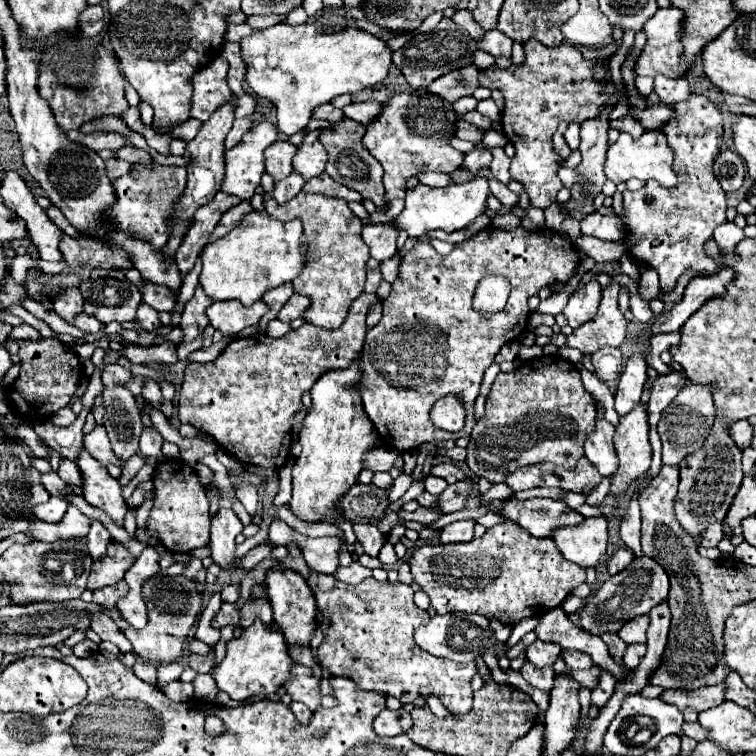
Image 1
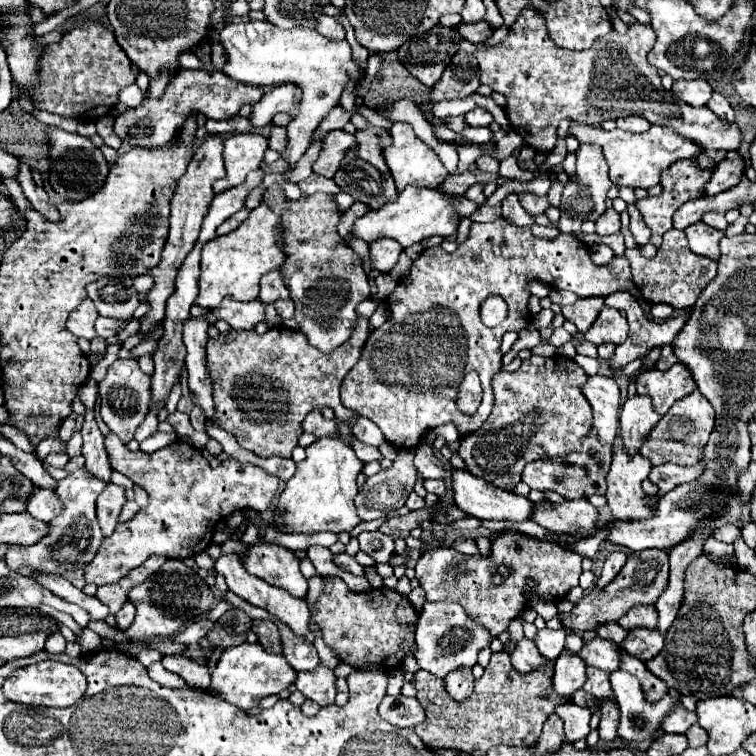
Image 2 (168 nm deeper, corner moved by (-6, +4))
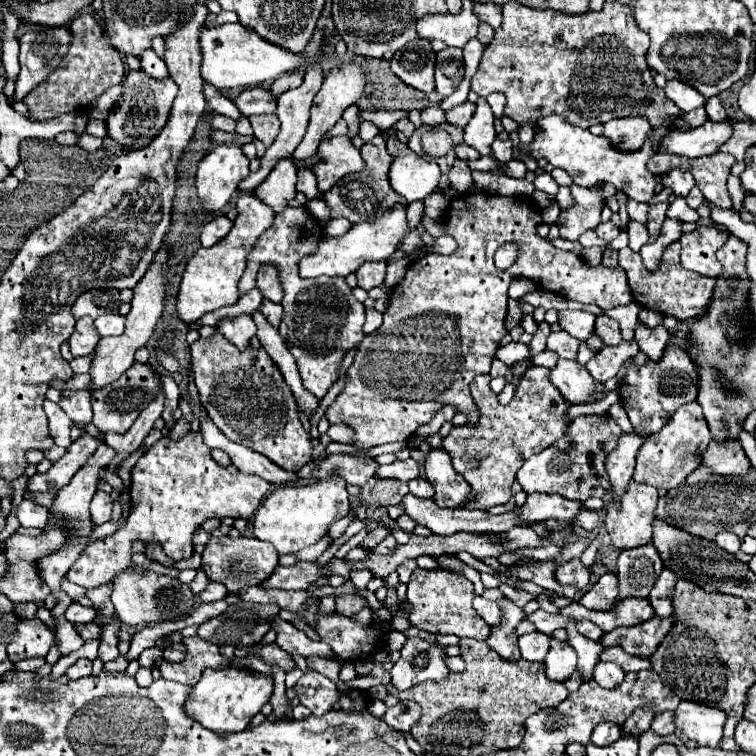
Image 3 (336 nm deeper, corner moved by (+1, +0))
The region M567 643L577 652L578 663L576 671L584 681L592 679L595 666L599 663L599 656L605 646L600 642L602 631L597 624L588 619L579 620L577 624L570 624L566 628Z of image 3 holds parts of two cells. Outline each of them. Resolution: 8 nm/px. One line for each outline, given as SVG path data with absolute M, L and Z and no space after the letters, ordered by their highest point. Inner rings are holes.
M588 619L579 620L576 624L576 630L584 637L592 639L593 641L600 641L604 634L604 631L602 631L597 624Z
M570 624L566 628L567 643L577 652L578 663L576 671L584 681L592 679L595 666L599 663L599 656L605 646L600 641L593 641L584 637L576 630L576 624Z

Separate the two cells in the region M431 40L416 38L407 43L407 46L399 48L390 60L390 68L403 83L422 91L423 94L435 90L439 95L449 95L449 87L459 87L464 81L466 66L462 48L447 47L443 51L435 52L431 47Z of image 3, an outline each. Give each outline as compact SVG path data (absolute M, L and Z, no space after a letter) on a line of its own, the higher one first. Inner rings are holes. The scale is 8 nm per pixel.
M416 38L399 48L390 60L390 68L403 83L422 91L435 90L434 70L437 52L431 47L431 40Z
M447 47L437 52L434 70L435 91L439 95L449 95L449 87L459 87L464 81L466 66L462 48Z

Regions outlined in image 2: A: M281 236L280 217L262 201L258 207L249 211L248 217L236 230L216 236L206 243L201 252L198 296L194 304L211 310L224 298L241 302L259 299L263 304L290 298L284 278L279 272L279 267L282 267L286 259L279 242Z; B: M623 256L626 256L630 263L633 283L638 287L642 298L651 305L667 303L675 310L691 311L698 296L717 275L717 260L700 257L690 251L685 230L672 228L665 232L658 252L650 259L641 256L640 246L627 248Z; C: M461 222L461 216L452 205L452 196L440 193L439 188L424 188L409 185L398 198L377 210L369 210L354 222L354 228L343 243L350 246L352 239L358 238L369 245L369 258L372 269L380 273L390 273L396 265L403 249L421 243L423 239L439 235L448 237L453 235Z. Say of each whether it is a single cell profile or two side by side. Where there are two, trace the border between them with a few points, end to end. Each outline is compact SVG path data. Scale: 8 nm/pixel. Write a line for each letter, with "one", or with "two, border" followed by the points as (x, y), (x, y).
A: two, border (278, 270), (267, 271), (260, 278), (258, 284), (259, 298)
B: one
C: two, border (369, 246), (376, 239), (386, 237), (393, 238), (403, 248)

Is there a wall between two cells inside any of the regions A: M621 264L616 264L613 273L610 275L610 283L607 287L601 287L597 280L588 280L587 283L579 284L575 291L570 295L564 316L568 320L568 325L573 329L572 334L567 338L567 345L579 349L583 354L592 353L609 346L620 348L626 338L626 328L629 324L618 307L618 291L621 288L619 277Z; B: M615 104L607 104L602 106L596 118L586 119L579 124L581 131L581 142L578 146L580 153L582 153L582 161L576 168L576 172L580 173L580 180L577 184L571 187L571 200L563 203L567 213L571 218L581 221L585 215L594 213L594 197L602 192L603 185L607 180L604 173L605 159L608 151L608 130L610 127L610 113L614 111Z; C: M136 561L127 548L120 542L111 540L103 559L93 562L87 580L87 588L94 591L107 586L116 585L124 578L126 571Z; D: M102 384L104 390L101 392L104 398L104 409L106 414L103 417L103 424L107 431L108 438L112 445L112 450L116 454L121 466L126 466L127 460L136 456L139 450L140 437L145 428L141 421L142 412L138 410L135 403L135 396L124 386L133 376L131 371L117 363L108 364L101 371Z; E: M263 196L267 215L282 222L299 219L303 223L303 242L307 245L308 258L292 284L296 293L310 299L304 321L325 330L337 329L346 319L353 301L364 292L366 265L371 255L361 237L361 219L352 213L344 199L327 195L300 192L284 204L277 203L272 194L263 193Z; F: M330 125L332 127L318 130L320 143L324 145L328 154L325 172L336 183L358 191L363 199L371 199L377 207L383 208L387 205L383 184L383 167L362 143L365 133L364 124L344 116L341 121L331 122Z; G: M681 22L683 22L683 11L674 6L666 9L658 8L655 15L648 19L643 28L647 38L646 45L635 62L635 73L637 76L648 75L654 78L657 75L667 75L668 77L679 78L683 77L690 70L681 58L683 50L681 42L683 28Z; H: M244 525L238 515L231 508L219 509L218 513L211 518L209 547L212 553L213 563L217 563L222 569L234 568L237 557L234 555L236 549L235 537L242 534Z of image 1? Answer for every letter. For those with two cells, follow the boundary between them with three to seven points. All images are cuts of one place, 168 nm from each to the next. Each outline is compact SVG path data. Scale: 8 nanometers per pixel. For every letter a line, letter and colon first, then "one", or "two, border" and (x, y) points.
A: two, border (603, 288), (600, 291), (600, 302), (595, 314), (573, 329)
B: one
C: one
D: one
E: one
F: one
G: one
H: one

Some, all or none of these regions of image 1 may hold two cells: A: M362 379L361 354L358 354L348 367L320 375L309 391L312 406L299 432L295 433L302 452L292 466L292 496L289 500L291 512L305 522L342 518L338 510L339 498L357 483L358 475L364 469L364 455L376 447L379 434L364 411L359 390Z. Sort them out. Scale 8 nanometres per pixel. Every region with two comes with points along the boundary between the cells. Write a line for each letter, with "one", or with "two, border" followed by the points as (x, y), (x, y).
A: one

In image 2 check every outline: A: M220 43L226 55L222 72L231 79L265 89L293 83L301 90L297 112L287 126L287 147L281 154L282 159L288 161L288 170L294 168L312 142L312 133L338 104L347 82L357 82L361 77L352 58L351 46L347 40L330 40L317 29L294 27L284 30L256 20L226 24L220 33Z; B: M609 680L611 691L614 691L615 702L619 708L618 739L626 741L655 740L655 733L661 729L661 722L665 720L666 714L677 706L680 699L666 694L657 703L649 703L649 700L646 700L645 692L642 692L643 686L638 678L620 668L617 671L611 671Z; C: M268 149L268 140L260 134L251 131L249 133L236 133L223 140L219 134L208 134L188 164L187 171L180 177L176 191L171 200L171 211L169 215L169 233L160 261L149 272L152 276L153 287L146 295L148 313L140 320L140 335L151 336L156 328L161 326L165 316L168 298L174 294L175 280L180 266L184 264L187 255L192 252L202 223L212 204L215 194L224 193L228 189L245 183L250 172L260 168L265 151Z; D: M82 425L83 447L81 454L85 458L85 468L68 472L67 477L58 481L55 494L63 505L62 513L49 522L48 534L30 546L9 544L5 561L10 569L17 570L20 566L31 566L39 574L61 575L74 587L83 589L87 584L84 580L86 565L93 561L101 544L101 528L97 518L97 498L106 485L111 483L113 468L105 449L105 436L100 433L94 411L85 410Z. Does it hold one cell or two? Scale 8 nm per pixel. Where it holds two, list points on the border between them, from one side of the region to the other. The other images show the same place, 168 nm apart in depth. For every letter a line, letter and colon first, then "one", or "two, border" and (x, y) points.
A: one
B: one
C: two, border (223, 140), (221, 157), (224, 175), (212, 184), (212, 190), (215, 193)
D: two, border (84, 468), (95, 476), (106, 484)

